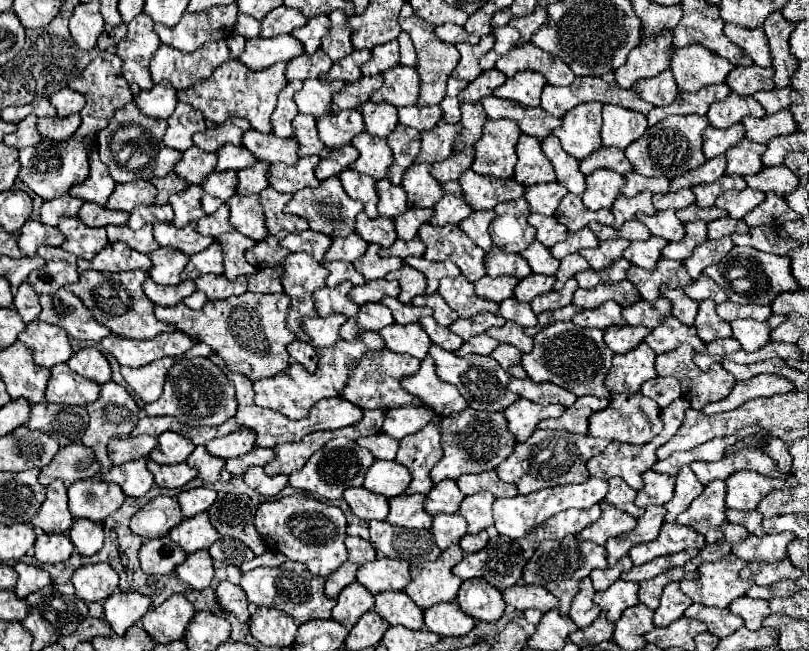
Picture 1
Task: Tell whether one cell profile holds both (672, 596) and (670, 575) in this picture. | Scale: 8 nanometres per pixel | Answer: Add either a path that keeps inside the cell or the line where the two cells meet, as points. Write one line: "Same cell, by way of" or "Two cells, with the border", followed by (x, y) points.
Two cells, with the border (654, 611), (659, 607), (663, 588), (665, 588), (665, 586), (669, 584), (669, 582), (680, 581)

